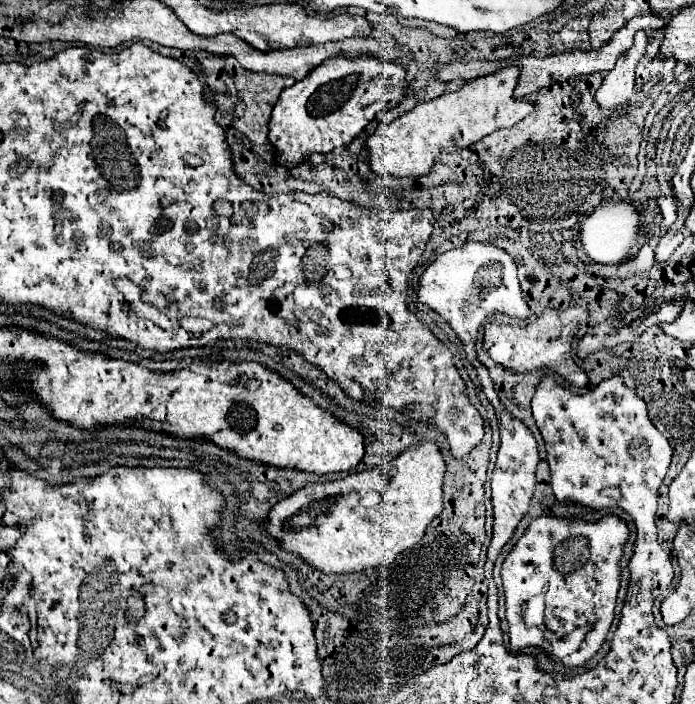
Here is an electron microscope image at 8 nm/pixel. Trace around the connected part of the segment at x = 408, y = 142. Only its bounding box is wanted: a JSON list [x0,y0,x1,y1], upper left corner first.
[364,66,534,178]

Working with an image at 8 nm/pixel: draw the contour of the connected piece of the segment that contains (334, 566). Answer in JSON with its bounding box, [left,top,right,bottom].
[266,440,446,574]

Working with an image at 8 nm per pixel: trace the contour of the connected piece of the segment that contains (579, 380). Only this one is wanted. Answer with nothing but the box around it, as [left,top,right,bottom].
[484,308,588,388]

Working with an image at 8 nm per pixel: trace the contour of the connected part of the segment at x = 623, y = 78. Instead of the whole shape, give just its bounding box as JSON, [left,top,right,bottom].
[594,32,648,110]

